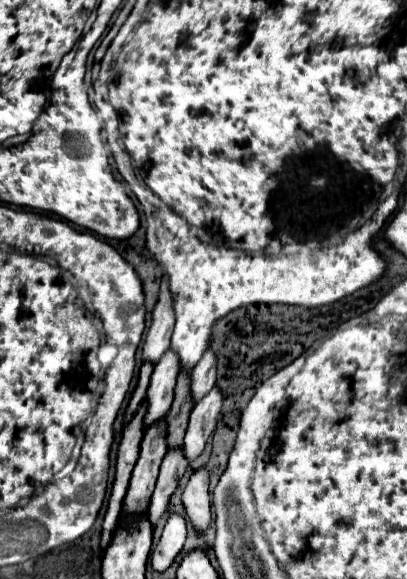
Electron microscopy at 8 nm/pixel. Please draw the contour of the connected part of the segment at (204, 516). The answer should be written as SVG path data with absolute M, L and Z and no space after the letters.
M202 466L196 470L188 486L184 488L182 502L186 506L186 516L196 530L204 530L210 524L210 496L208 496L208 472Z

